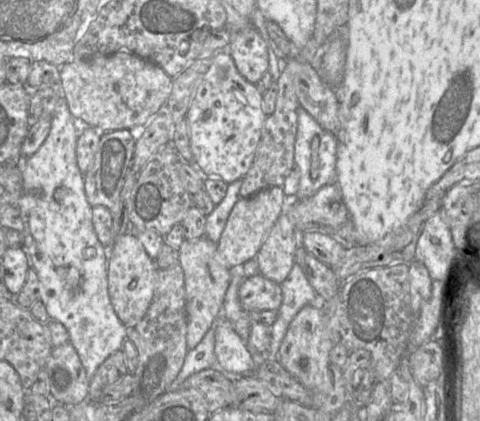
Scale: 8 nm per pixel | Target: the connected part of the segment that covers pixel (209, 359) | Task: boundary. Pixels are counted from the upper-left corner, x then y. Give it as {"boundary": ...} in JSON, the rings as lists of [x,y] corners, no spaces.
{"boundary":[[[215,325],[194,349],[187,352],[183,366],[169,389],[180,389],[187,378],[207,369],[216,369]]]}

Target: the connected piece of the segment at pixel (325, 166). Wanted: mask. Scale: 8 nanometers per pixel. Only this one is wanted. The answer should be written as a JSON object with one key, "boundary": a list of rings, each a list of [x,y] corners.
{"boundary":[[[300,106],[298,109],[298,129],[294,151],[294,163],[299,170],[300,178],[294,199],[306,199],[316,193],[321,187],[330,183],[336,183],[337,146],[336,135],[324,129]]]}

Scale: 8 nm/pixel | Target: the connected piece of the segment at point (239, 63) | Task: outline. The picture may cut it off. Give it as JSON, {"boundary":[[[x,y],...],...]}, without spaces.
{"boundary":[[[252,26],[236,32],[226,50],[239,73],[250,83],[256,83],[268,70],[267,43]]]}

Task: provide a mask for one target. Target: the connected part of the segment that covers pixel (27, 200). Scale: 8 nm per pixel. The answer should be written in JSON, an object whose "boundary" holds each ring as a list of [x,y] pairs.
{"boundary":[[[64,95],[58,100],[54,112],[52,114],[52,124],[49,135],[38,149],[38,151],[28,159],[19,158],[17,160],[17,166],[21,169],[23,180],[23,194],[15,205],[22,217],[24,223],[24,250],[25,253],[30,255],[30,268],[33,268],[39,279],[39,300],[46,308],[49,320],[57,321],[61,323],[69,333],[69,343],[77,352],[83,368],[85,369],[86,377],[91,381],[99,366],[112,354],[122,349],[122,346],[126,338],[126,329],[118,316],[116,315],[114,308],[111,304],[108,294],[107,283],[107,264],[106,264],[106,248],[104,248],[99,242],[92,223],[92,207],[89,205],[84,188],[84,176],[80,172],[77,166],[76,146],[80,131],[75,126],[75,117],[71,114],[67,100]]]}

